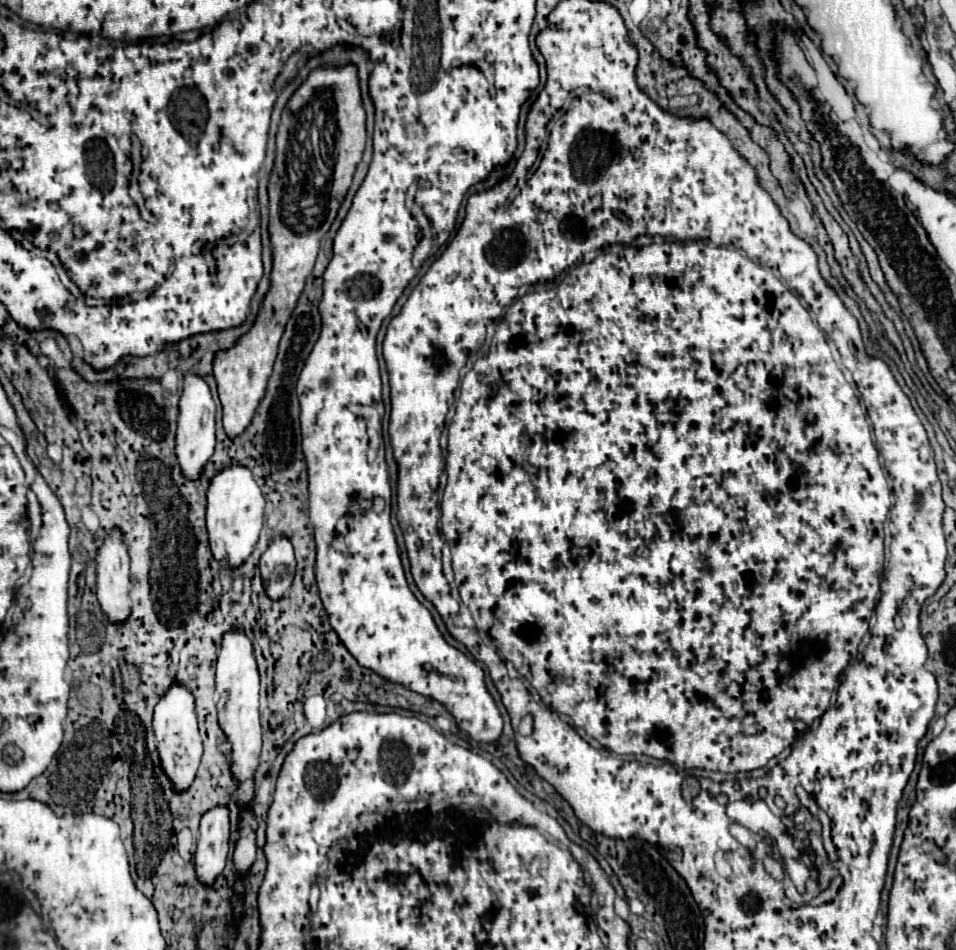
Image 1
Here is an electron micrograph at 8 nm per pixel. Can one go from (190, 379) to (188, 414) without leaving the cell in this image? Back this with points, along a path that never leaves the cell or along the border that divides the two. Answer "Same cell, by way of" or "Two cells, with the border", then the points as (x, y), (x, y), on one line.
Same cell, by way of (194, 397)

